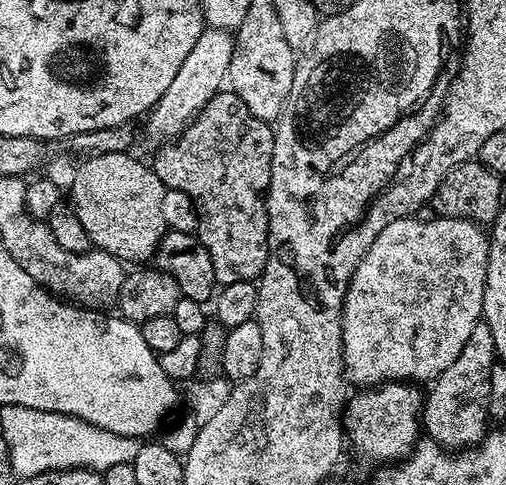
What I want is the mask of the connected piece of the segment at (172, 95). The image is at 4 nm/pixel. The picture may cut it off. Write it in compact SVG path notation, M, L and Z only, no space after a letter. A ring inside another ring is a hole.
M211 27L204 28L202 35L198 35L198 43L194 43L190 55L186 55L186 60L182 62L182 67L178 67L178 75L174 75L174 80L170 82L170 87L166 87L166 95L162 95L162 99L158 99L158 103L152 106L150 112L147 114L146 120L148 122L145 123L144 129L148 132L150 140L156 141L155 143L164 143L169 139L179 137L180 132L202 111L202 107L206 107L208 100L215 93L221 92L228 75L233 44L234 37L229 30Z

